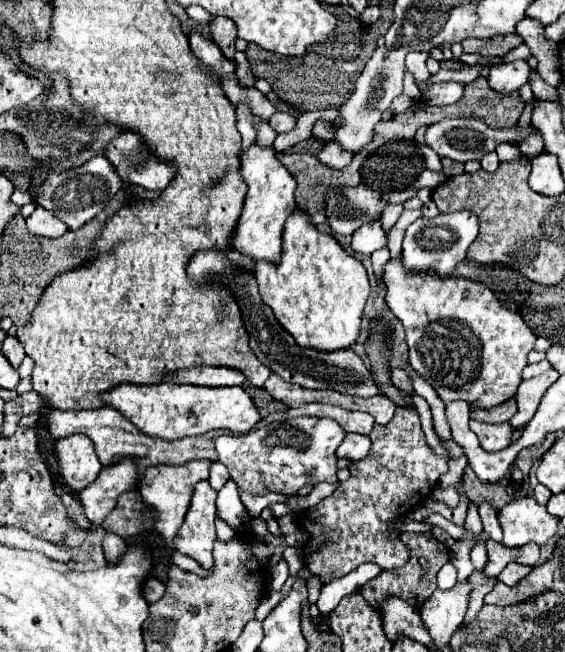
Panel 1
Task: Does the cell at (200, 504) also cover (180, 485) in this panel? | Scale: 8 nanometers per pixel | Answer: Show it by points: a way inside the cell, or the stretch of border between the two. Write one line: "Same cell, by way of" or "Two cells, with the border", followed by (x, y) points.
Two cells, with the border (175, 550), (174, 538), (180, 531), (184, 518), (188, 513), (190, 500), (193, 498), (193, 487), (198, 485), (198, 482), (207, 480)

